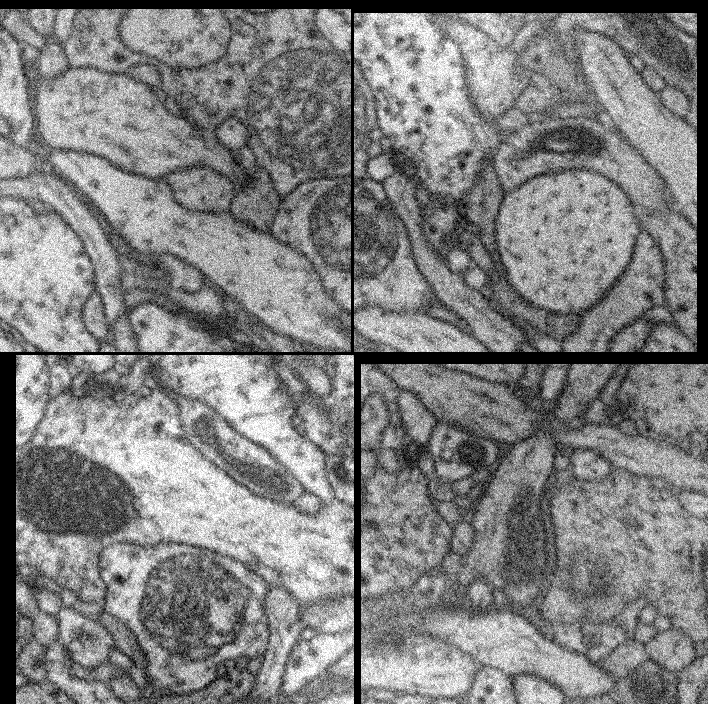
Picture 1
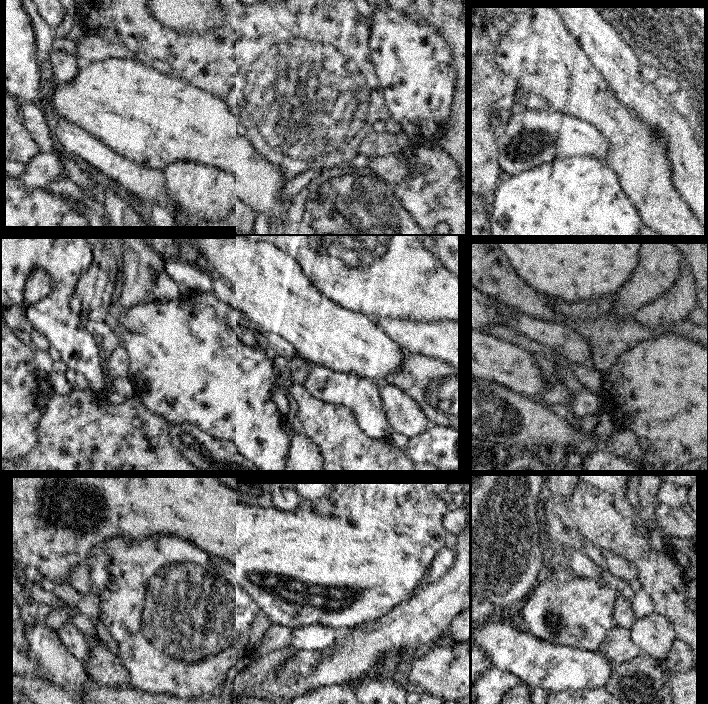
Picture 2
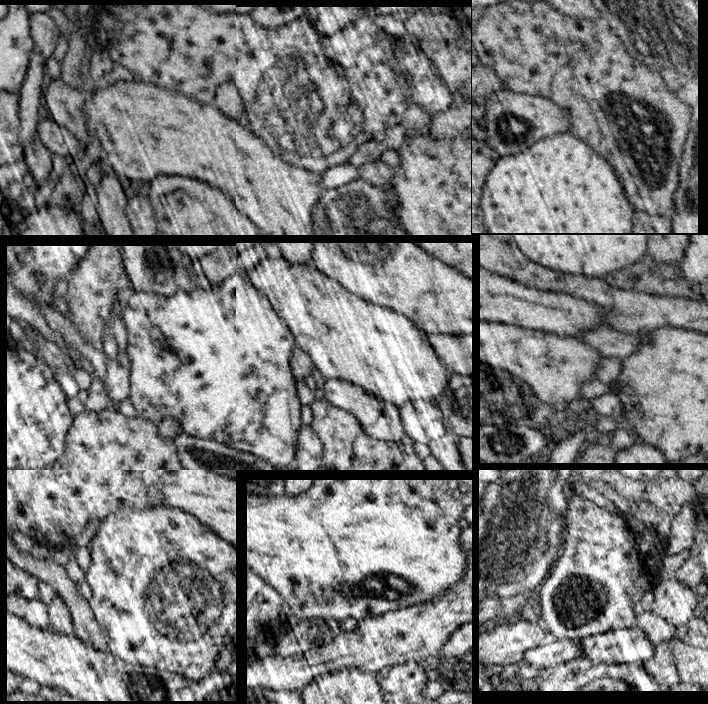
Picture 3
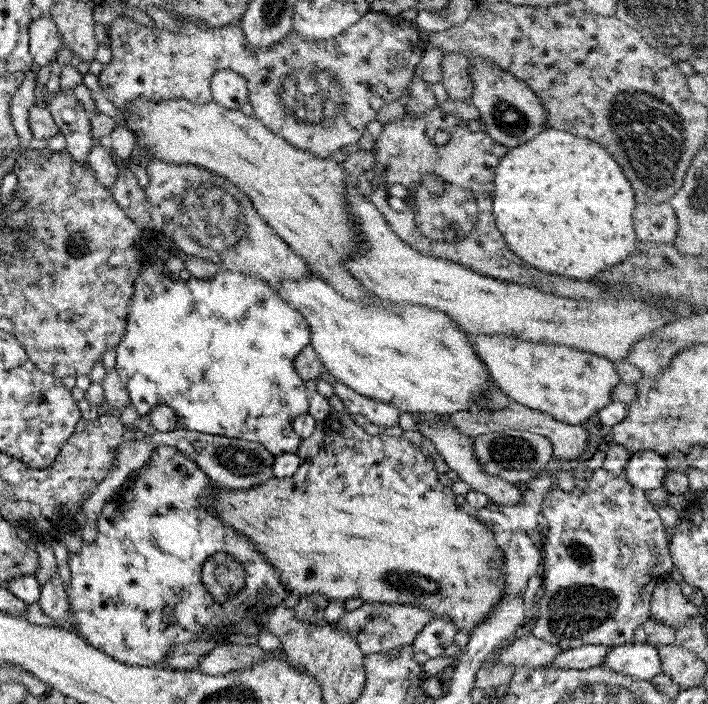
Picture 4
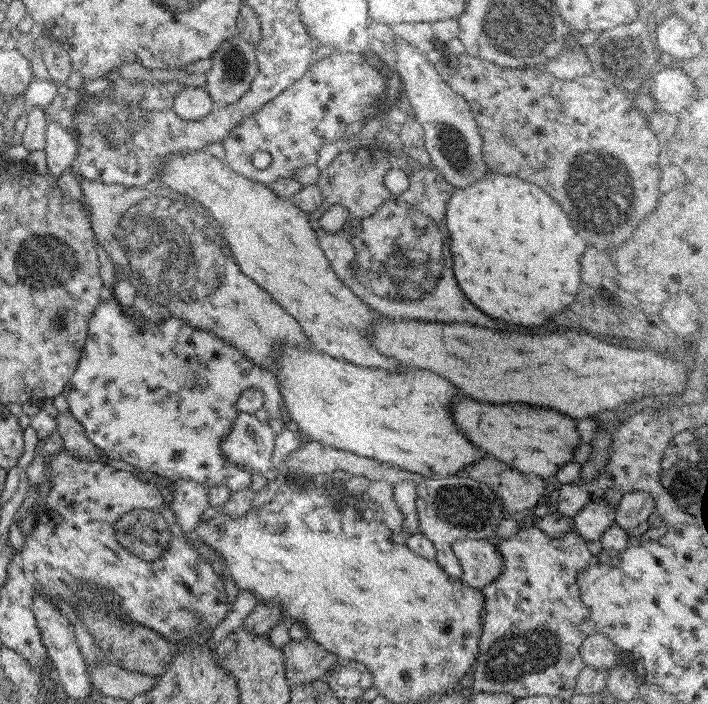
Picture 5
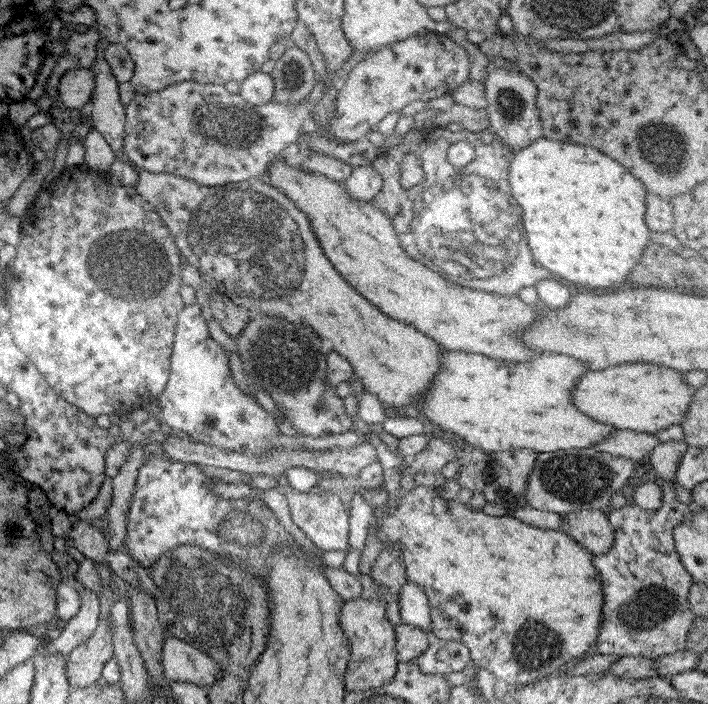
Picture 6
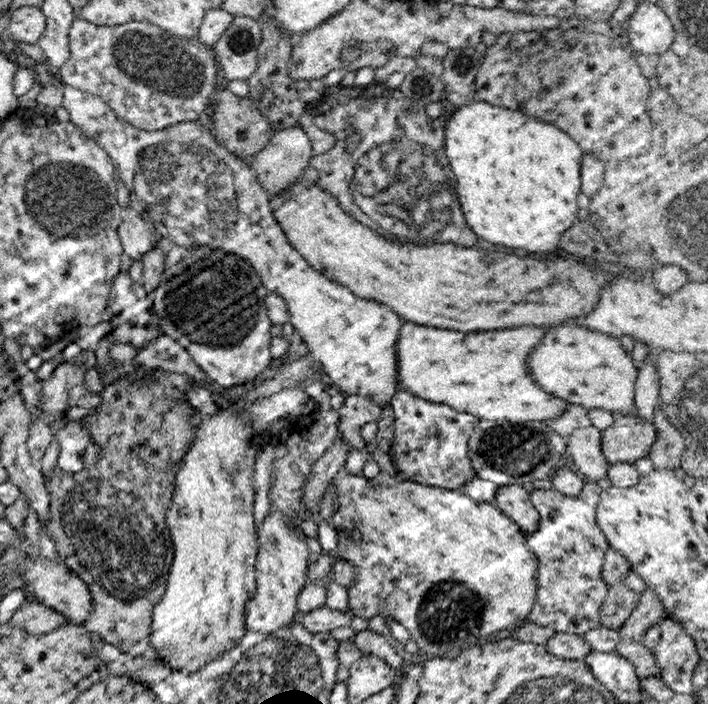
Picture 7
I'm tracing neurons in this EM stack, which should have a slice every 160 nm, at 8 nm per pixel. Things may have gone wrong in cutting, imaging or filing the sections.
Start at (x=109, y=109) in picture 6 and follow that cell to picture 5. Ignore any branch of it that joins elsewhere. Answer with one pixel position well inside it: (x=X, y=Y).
(x=59, y=147)

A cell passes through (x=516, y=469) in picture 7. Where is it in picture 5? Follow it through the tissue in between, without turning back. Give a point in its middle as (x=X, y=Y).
(x=449, y=509)

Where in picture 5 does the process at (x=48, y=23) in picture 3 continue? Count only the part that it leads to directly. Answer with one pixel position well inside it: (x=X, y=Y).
(x=11, y=73)

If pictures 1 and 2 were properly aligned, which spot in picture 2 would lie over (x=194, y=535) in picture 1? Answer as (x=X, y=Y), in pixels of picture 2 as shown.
(x=190, y=541)

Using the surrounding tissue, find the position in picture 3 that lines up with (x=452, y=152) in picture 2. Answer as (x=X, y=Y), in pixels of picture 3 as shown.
(x=457, y=159)

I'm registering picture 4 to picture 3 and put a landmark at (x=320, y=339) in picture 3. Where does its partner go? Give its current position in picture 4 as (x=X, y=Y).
(x=320, y=331)

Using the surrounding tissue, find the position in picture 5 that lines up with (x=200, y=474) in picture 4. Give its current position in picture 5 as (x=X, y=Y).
(x=139, y=504)

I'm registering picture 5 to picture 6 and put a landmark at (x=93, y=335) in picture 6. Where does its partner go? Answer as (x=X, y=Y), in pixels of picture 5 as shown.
(x=10, y=327)

